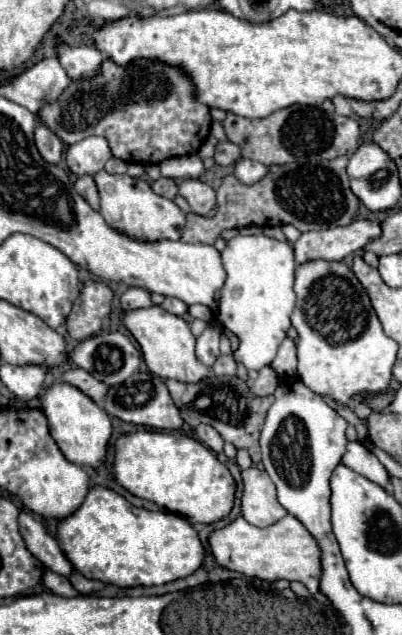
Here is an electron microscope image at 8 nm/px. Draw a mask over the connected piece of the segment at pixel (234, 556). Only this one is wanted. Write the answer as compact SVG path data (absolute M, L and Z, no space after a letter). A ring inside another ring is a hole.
M285 515L275 525L263 527L263 529L249 525L243 517L239 517L233 523L225 525L223 529L213 531L209 537L209 543L213 549L215 561L227 569L233 569L249 577L259 577L265 581L279 581L279 579L299 581L309 589L309 593L319 591L321 549L315 537L293 515Z

